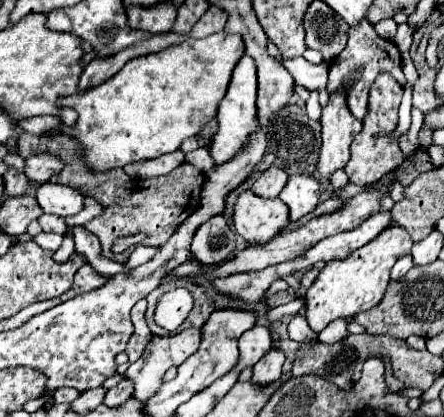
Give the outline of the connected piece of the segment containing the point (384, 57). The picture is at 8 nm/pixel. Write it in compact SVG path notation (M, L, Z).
M365 20L361 22L359 28L349 28L349 42L345 46L345 50L331 62L331 68L329 68L329 84L327 84L327 90L329 92L335 92L339 90L339 84L351 74L359 70L361 78L359 82L351 88L351 92L347 94L347 102L349 102L349 110L353 112L355 118L363 118L368 108L367 94L370 92L370 87L375 81L375 76L379 72L391 72L391 75L401 84L402 86L406 83L405 76L402 72L401 54L397 50L397 46L391 42L391 40L385 40L381 38L375 28Z

